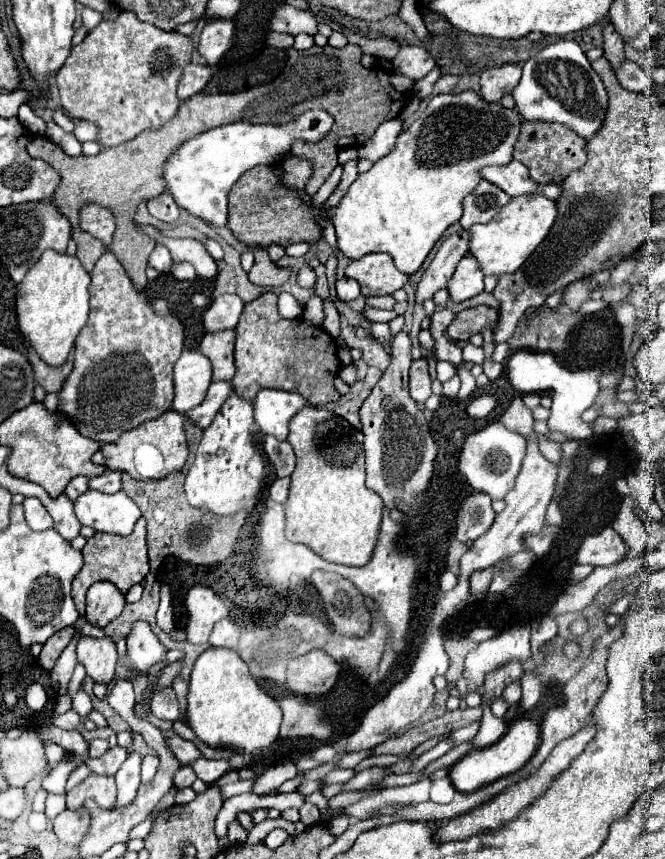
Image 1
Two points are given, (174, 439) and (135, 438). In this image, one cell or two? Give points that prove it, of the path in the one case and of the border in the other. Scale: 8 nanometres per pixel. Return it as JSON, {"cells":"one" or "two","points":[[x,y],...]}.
{"cells":"one","points":[[155,438]]}

